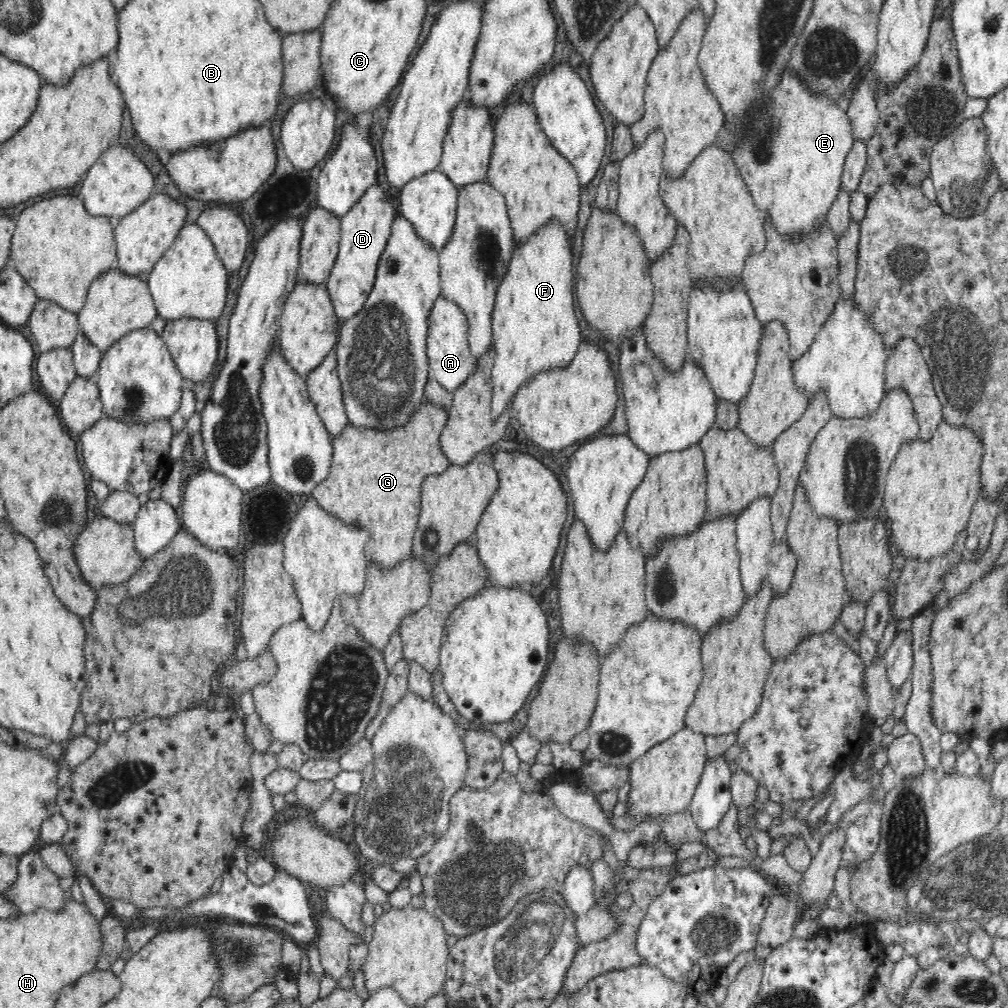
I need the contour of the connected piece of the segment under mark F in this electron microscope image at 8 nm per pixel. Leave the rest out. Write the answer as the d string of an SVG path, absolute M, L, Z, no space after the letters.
M548 220L542 228L538 228L526 242L522 244L515 244L514 250L512 250L512 260L508 264L508 272L502 276L502 282L498 284L498 290L496 290L496 300L494 300L494 310L492 310L492 331L494 342L494 367L491 370L491 384L492 384L492 402L491 402L491 416L493 420L496 420L502 412L506 411L506 406L510 406L513 403L514 397L518 393L518 390L531 382L532 378L542 372L542 370L550 369L566 369L577 356L578 348L582 342L582 336L580 332L580 326L578 326L578 318L576 317L576 310L574 310L574 292L572 292L572 286L575 284L574 274L572 274L572 248L570 247L571 241L567 235L566 229L555 220Z

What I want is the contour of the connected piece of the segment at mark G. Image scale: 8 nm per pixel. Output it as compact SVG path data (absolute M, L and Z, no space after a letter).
M424 401L412 414L408 424L400 428L374 432L372 428L370 430L356 428L348 422L338 436L331 438L333 460L330 473L320 484L317 484L311 496L326 512L330 513L330 516L337 516L344 524L362 526L369 532L369 540L365 548L369 564L373 562L383 570L390 570L408 558L421 509L422 480L430 474L444 473L451 466L440 446L440 436L446 426L448 415L448 410L445 408Z

